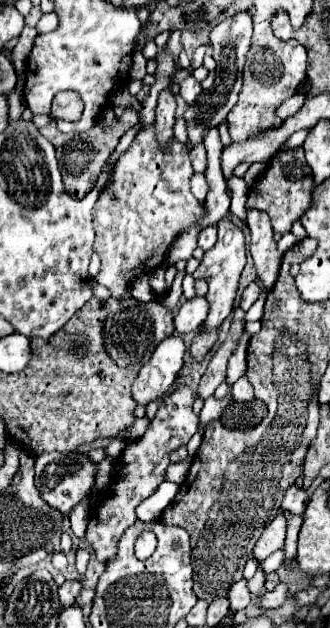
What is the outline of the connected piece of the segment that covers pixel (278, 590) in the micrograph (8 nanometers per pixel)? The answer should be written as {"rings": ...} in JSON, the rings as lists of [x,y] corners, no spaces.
{"rings":[[[280,582],[272,592],[266,592],[262,596],[260,604],[262,604],[262,608],[278,608],[286,602],[286,598],[288,598],[288,586]]]}

